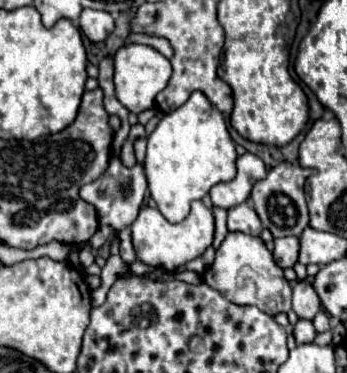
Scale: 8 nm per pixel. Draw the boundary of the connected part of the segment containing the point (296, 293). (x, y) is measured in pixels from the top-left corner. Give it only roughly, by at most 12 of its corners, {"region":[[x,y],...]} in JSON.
{"region":[[311,283],[293,287],[293,311],[299,319],[313,319],[321,301]]}

